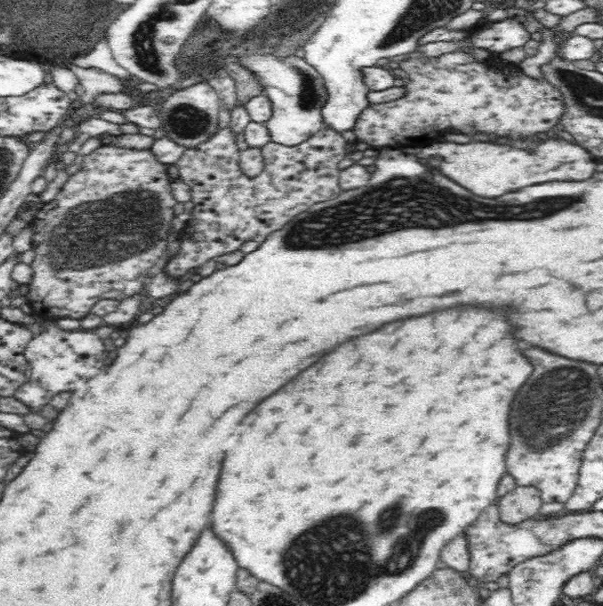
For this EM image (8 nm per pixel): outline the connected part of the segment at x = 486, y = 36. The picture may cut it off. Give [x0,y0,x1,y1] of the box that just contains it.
[415,16,527,55]

